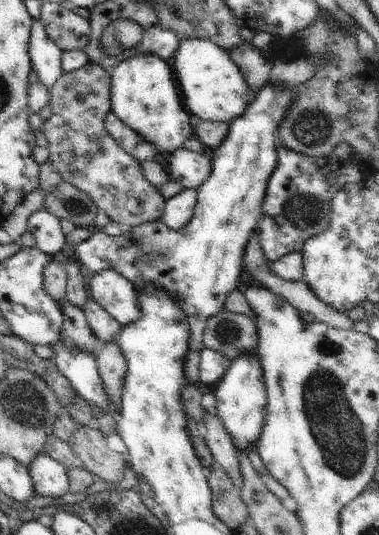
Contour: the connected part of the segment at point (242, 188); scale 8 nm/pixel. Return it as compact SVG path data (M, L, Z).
M276 83L266 84L248 109L230 122L228 135L212 153L212 171L198 188L194 217L182 231L170 231L160 219L134 226L118 236L97 229L90 239L74 247L73 257L80 263L82 275L113 269L138 287L148 283L150 287L164 287L174 299L180 299L188 327L196 333L190 345L194 351L202 351L208 319L225 309L228 295L238 287L244 249L252 229L260 221L266 185L278 161L277 130L294 103L294 95L296 92L282 89Z

